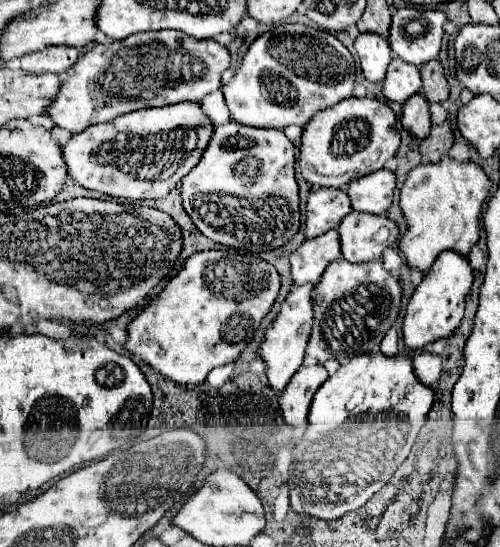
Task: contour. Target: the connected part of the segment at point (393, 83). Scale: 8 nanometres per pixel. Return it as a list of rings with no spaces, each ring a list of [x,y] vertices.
[[[394,58],[388,66],[382,92],[388,100],[404,104],[410,96],[414,96],[422,86],[422,78],[416,66],[408,66],[408,62],[400,62],[400,58]]]

